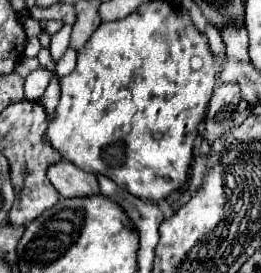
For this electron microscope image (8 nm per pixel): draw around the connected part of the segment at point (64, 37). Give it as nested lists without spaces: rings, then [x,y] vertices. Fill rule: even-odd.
[[[65,24],[51,37],[50,52],[53,59],[60,59],[69,46],[72,26]]]

